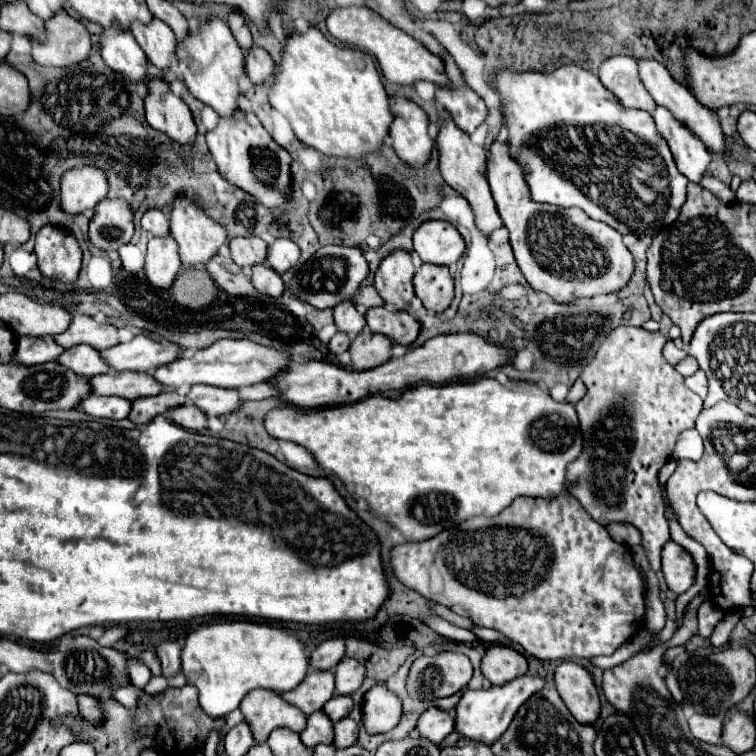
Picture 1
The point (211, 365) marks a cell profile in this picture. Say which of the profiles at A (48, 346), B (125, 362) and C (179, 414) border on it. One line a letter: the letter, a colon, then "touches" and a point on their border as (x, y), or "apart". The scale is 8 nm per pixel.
A: apart
B: touches (162, 364)
C: apart

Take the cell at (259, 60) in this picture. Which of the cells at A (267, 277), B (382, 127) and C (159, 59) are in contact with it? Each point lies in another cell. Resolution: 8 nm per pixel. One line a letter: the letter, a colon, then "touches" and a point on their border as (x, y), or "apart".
A: apart
B: touches (274, 72)
C: apart

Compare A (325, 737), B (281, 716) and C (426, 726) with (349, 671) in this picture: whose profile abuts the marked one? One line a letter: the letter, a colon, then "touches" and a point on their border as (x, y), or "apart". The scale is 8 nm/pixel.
A: apart
B: apart
C: apart

